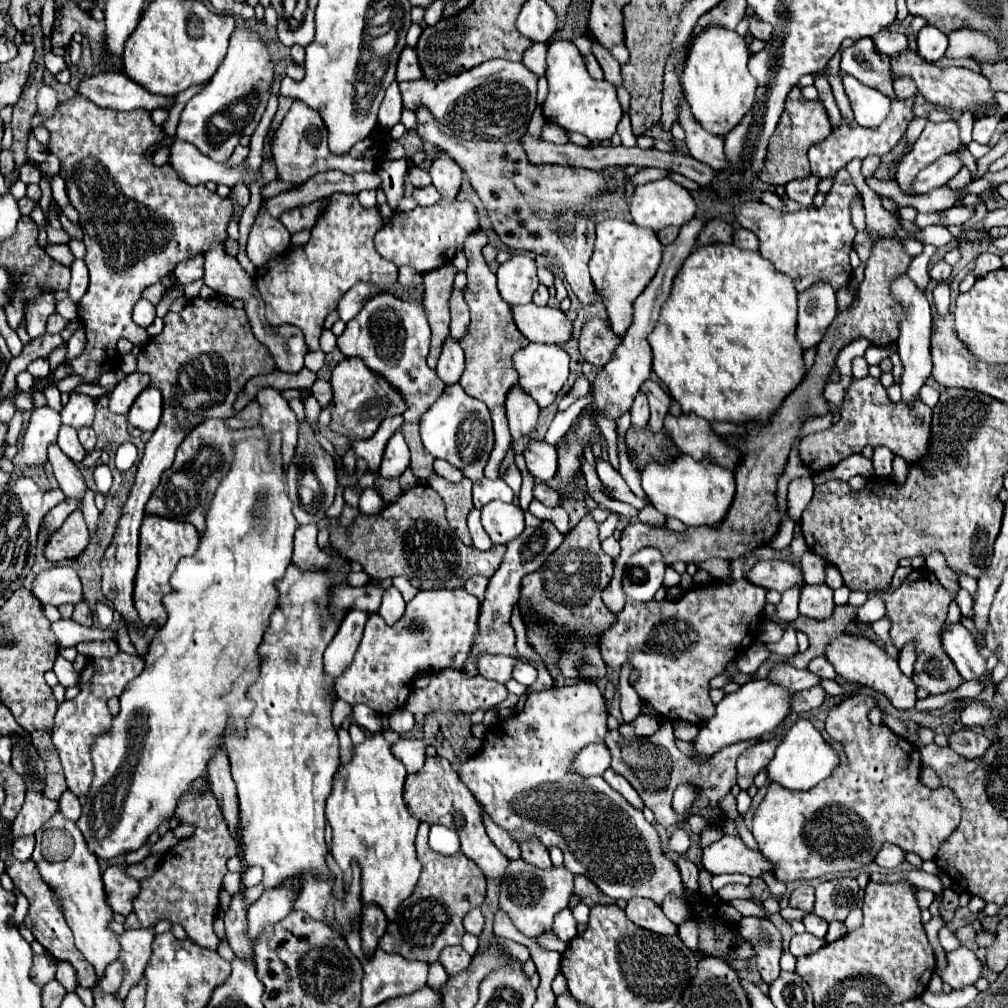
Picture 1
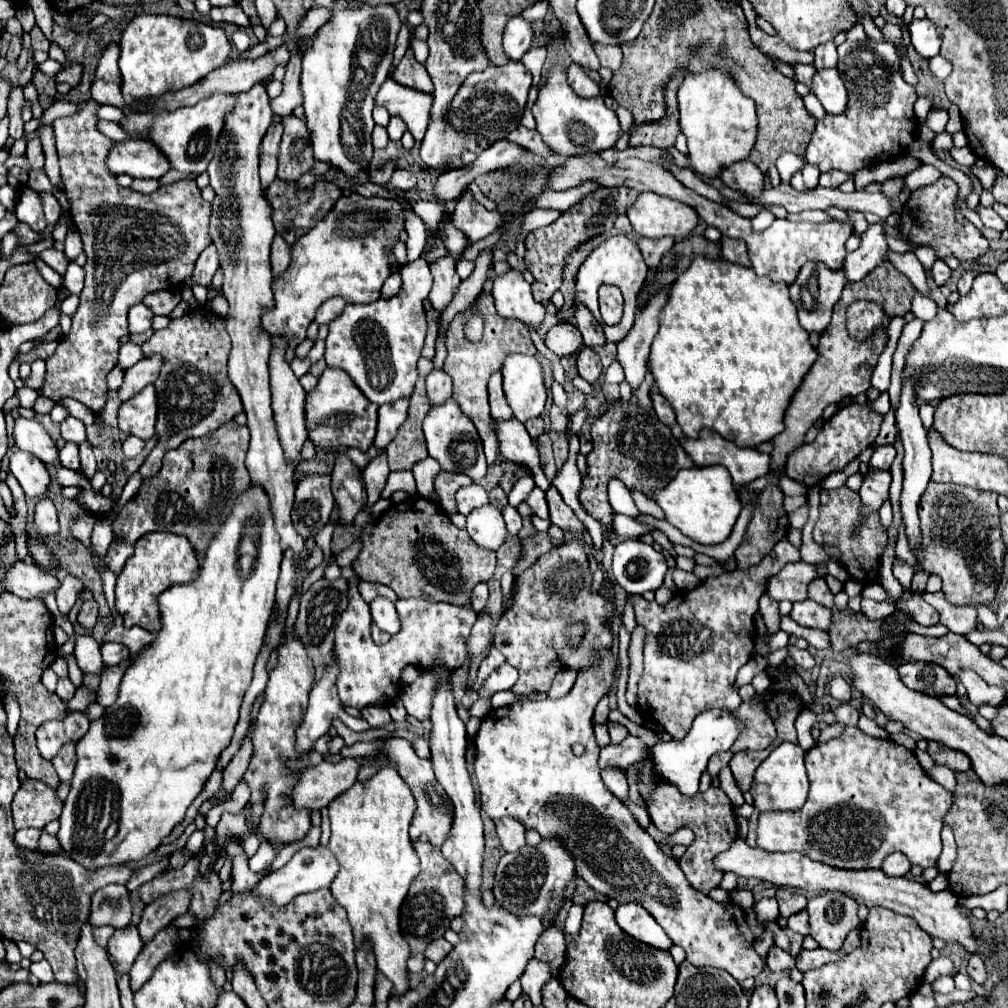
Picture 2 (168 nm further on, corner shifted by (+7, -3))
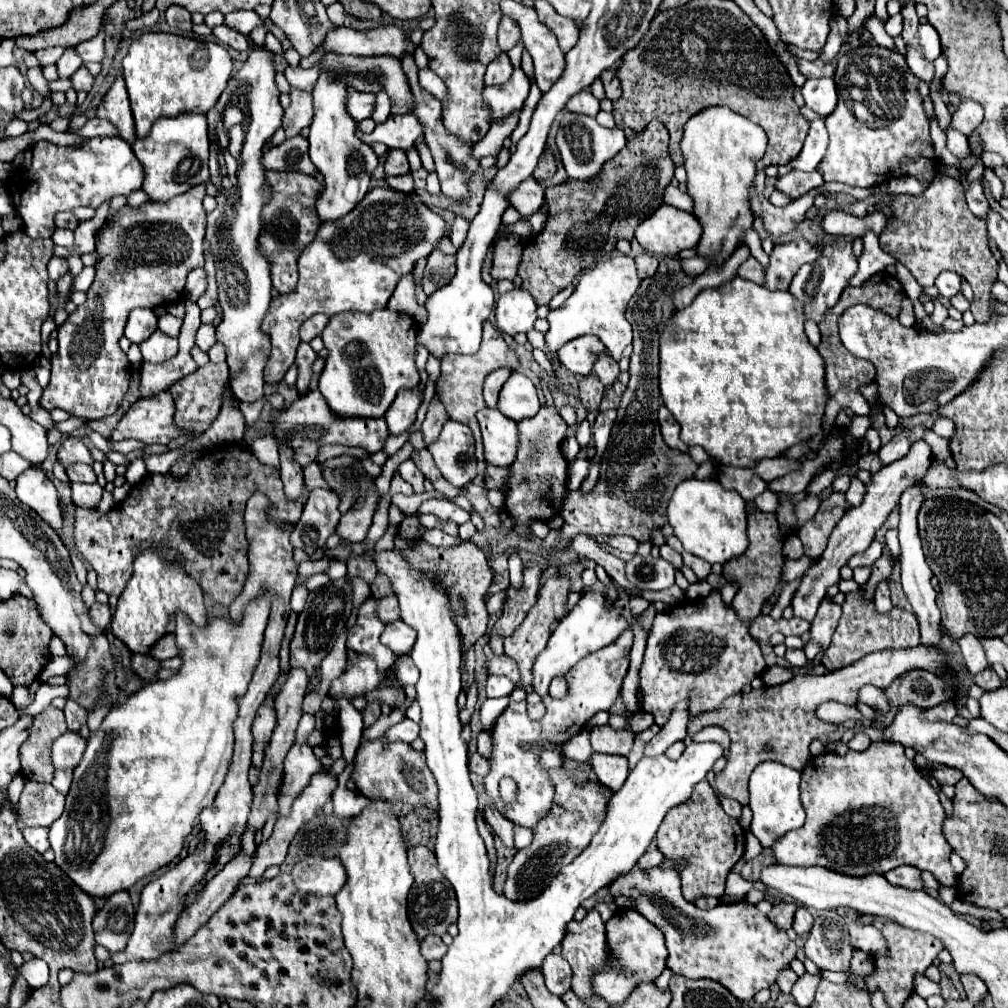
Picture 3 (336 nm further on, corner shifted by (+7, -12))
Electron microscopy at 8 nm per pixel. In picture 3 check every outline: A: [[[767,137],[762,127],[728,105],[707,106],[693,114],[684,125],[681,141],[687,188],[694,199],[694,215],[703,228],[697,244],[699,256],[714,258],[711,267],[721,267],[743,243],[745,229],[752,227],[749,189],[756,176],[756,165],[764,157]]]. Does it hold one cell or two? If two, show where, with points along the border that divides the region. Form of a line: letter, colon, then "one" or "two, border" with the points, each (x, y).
A: one

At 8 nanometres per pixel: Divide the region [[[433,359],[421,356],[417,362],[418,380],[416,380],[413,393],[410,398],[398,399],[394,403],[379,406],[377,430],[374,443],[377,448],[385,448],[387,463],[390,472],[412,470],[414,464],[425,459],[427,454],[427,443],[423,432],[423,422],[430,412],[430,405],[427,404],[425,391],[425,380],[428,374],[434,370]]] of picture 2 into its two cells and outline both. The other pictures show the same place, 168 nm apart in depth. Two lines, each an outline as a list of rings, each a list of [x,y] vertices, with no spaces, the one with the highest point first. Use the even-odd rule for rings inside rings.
[[[421,356],[417,362],[418,380],[410,394],[408,418],[385,448],[390,472],[412,470],[417,461],[428,456],[423,422],[431,409],[427,404],[425,380],[434,370],[432,360]]]
[[[409,398],[398,399],[394,403],[379,406],[373,445],[377,448],[386,448],[408,418],[408,410]]]

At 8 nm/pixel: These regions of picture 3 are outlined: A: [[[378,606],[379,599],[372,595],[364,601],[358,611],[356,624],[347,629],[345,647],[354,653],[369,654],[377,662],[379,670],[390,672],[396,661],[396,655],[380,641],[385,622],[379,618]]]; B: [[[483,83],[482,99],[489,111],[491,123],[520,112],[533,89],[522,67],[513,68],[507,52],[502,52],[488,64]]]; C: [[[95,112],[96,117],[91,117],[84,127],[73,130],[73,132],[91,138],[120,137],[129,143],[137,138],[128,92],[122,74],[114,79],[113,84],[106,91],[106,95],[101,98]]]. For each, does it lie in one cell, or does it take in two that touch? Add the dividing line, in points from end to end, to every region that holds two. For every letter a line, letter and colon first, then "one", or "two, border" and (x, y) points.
A: one
B: two, border (515, 69), (502, 84), (485, 85)
C: two, border (96, 117), (108, 120), (117, 130), (119, 136)

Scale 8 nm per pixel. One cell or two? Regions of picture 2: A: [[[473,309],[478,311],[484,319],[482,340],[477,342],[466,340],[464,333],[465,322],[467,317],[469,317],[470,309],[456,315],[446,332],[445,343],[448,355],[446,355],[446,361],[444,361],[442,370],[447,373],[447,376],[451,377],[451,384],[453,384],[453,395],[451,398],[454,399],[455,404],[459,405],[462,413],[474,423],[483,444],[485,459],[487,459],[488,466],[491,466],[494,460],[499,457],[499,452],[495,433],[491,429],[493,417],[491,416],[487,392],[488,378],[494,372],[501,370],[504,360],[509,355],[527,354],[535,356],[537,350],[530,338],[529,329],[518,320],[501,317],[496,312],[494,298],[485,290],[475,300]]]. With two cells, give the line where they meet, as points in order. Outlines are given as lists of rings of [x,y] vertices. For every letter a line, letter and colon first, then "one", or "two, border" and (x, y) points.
A: one

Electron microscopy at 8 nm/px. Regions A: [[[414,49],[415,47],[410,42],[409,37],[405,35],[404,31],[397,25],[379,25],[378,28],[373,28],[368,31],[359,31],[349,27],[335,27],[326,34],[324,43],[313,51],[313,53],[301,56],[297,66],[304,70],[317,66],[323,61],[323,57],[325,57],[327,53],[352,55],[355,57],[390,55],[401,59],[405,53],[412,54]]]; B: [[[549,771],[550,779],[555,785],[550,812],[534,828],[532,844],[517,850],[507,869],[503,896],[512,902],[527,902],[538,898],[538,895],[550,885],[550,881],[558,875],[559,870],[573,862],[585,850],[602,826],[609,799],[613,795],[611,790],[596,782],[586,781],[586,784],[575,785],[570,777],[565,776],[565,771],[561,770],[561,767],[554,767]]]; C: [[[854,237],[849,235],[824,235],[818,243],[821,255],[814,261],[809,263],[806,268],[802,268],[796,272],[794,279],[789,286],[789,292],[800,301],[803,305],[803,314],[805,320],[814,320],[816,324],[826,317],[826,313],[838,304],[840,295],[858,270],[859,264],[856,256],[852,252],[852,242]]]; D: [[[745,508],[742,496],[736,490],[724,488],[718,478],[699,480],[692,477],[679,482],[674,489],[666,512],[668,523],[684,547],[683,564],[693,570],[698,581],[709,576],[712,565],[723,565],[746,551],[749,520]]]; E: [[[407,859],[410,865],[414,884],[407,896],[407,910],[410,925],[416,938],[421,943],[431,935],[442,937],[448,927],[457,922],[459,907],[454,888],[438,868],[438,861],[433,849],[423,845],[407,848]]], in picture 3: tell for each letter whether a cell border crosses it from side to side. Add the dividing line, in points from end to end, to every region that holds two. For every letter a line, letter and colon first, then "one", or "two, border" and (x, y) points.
A: one
B: one
C: one
D: two, border (684, 551), (701, 557), (711, 566)
E: one

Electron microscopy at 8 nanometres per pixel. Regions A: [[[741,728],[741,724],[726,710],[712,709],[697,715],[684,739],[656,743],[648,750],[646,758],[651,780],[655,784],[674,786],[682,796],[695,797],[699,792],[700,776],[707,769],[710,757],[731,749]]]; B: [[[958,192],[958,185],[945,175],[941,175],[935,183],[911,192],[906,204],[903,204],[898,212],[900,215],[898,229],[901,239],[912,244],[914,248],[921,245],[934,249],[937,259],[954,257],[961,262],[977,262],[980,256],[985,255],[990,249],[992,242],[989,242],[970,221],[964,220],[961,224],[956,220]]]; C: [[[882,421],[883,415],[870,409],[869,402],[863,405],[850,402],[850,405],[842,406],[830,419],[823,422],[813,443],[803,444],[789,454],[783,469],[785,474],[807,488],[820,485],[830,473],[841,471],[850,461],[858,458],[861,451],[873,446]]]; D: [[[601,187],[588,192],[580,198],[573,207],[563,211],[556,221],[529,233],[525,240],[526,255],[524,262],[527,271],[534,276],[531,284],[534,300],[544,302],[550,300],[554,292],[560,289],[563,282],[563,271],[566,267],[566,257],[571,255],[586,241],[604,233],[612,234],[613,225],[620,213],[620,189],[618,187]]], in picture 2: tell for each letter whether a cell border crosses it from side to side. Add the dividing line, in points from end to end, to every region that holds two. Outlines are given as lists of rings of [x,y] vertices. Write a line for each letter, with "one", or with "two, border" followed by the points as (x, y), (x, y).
A: one
B: one
C: one
D: one

